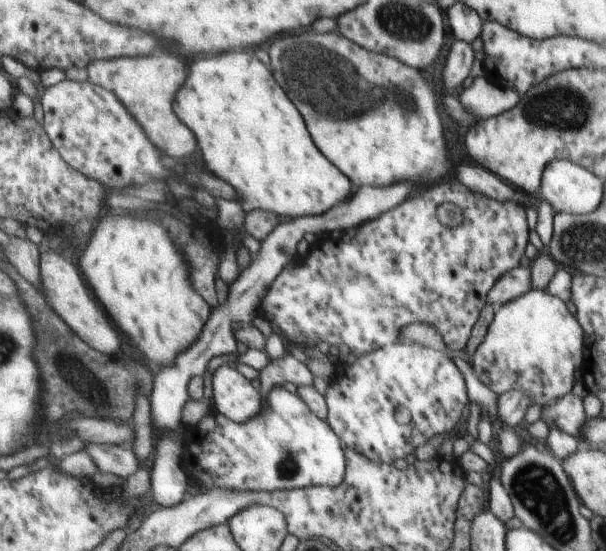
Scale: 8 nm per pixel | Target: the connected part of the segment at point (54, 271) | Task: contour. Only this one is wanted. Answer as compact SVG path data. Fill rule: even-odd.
M50 249L40 255L40 276L43 278L43 295L51 303L51 307L63 317L63 321L93 349L111 355L119 351L121 339L115 331L115 325L107 317L101 303L93 297L91 289L85 283L83 273L77 265L73 265L69 259L65 259L56 249Z

